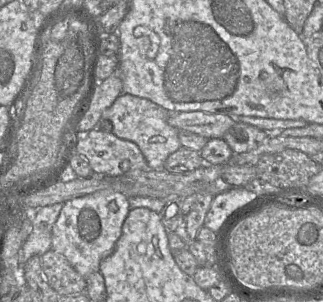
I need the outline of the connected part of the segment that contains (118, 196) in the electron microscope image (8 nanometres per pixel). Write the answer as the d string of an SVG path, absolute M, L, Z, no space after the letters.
M100 190L68 200L52 227L51 249L64 255L76 271L87 278L99 271L101 261L113 252L129 211L128 197L117 191Z

